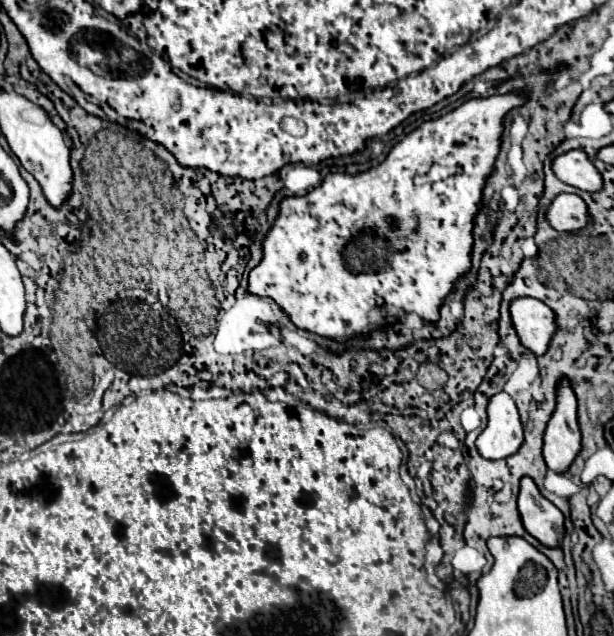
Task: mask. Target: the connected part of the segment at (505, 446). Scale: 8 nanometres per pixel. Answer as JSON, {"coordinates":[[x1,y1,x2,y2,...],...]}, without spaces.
{"coordinates":[[498,393,488,403,488,425,478,435,476,447,484,459,506,459,524,443,518,409,508,393]]}

